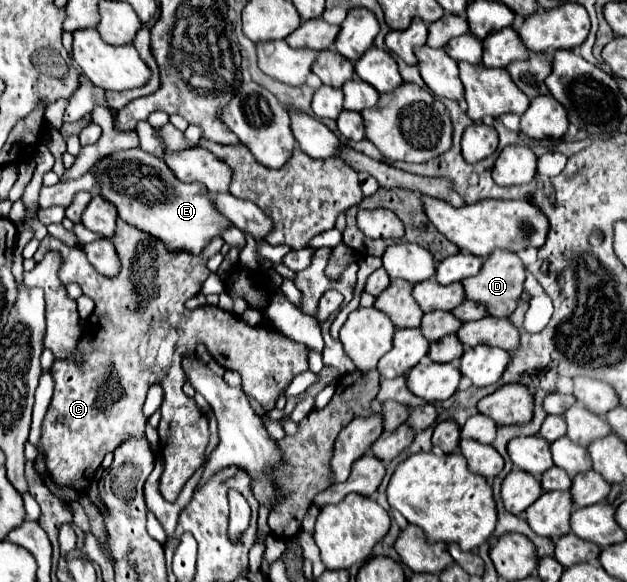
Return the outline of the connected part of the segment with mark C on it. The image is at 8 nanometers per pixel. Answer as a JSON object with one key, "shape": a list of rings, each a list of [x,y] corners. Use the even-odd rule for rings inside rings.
{"shape":[[[117,218],[117,228],[111,240],[121,262],[121,270],[113,278],[96,272],[81,248],[66,246],[51,236],[41,240],[33,256],[38,263],[41,252],[45,254],[45,250],[59,250],[63,258],[59,268],[61,284],[79,284],[83,294],[95,302],[95,310],[83,324],[83,336],[77,346],[83,360],[75,362],[65,358],[57,360],[51,368],[55,392],[41,428],[41,448],[45,452],[49,474],[57,484],[77,492],[86,490],[107,452],[113,452],[131,436],[145,436],[145,416],[140,404],[143,405],[149,386],[161,384],[165,396],[161,404],[159,446],[165,468],[159,486],[163,498],[167,502],[175,502],[185,482],[205,462],[205,450],[211,436],[205,414],[197,408],[195,400],[187,398],[181,390],[185,380],[181,360],[187,355],[194,355],[194,347],[203,343],[217,362],[223,362],[223,368],[240,373],[244,392],[253,396],[263,410],[271,410],[291,380],[309,370],[309,348],[289,340],[268,324],[252,326],[239,320],[237,314],[221,310],[219,306],[207,305],[186,310],[185,302],[199,294],[201,284],[211,274],[205,264],[211,254],[221,250],[223,238],[213,238],[201,254],[183,252],[183,266],[169,266],[171,272],[165,274],[157,268],[155,258],[177,258],[179,254],[169,252],[161,240],[129,226],[121,218]],[[159,272],[163,278],[149,276]],[[151,286],[159,286],[159,298],[149,292],[157,290]]]}

